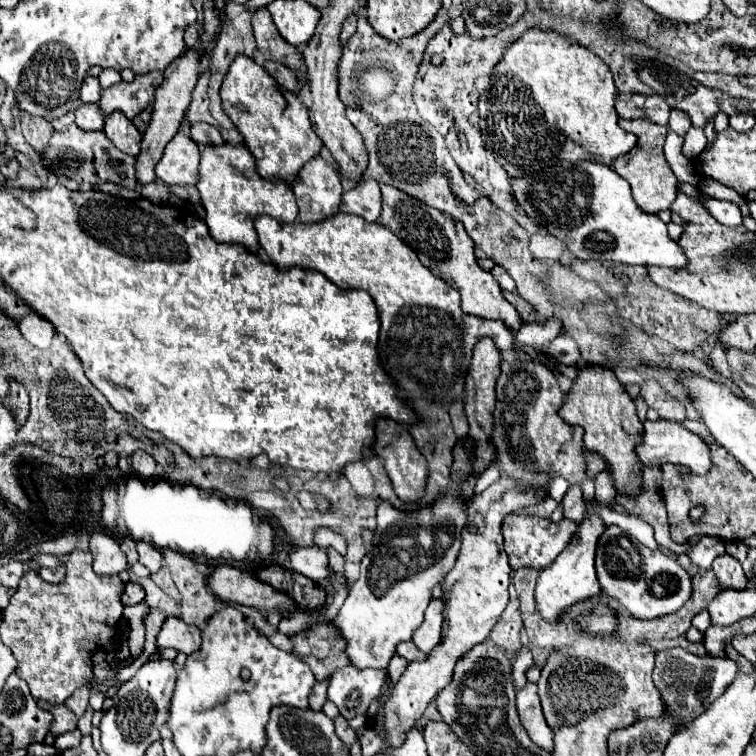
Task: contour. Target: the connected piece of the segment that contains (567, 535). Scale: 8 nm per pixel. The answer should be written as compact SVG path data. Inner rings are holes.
M515 513L509 515L503 521L503 537L505 537L505 551L509 555L511 569L519 569L519 567L545 569L567 547L575 531L577 531L577 523L571 523L569 519L563 519L561 523L553 523L549 519L539 519L531 515L515 515Z

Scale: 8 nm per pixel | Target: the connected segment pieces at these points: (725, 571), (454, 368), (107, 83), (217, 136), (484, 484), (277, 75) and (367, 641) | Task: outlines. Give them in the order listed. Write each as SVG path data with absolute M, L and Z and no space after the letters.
M727 553L719 555L713 561L713 571L725 589L745 589L747 587L747 577L741 569L741 563Z
M339 213L315 225L303 225L301 221L287 225L277 223L273 217L257 217L255 231L259 245L279 269L293 265L315 269L341 289L363 289L373 297L381 319L379 359L385 369L387 359L397 359L387 373L407 397L425 395L443 403L463 399L471 351L483 335L491 337L499 349L511 349L513 339L519 345L541 349L565 333L563 323L555 317L545 323L523 321L523 325L513 331L507 329L503 321L487 321L467 313L461 315L459 293L449 283L433 275L419 261L415 251L399 241L385 225L367 223L357 215Z
M103 69L101 73L99 73L99 85L101 85L101 89L107 89L107 87L111 87L111 85L115 85L115 83L119 83L121 81L121 75L115 71L115 69Z
M193 123L189 127L189 133L191 133L191 139L195 143L199 143L199 145L205 145L205 143L219 145L223 141L221 133L213 125L209 125L209 123Z
M496 464L489 466L479 478L474 488L474 494L481 494L489 485L493 484L500 478L500 471Z
M265 61L265 69L271 73L271 77L273 77L281 87L285 87L285 89L289 89L289 91L293 91L293 93L297 93L297 91L301 89L297 77L293 77L293 71L287 69L287 65L279 65L279 63L275 63L275 61Z
M441 495L431 507L419 511L397 511L387 501L381 501L377 509L377 531L373 549L361 561L361 575L351 583L349 597L333 619L333 627L347 641L345 653L357 669L385 669L395 655L395 647L401 641L411 641L413 631L423 623L423 613L431 601L431 589L443 581L443 577L455 565L455 557L461 545L461 531L467 521L467 503L455 495Z

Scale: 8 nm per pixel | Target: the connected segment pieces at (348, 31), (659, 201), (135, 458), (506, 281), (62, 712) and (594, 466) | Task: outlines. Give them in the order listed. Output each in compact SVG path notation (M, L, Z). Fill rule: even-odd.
M349 15L343 23L343 29L341 29L341 43L345 43L357 29L357 17L355 15Z
M621 119L619 125L637 135L637 145L635 145L635 149L631 149L631 153L617 157L613 161L613 169L623 179L629 181L629 185L633 189L633 199L641 211L659 213L659 211L669 209L669 205L677 197L677 177L675 177L675 173L671 173L671 167L667 165L667 161L663 157L663 143L665 143L667 127L651 123L649 119L631 119L631 121Z
M135 451L135 453L131 455L131 467L133 467L133 471L135 471L137 475L141 475L141 477L153 477L157 463L155 463L155 459L153 459L151 455L147 455L145 451Z
M495 265L495 267L491 269L491 273L497 277L501 289L505 289L505 291L515 291L515 283L513 283L513 279L511 279L499 265Z
M43 705L47 711L53 713L53 723L51 723L51 733L61 735L67 731L73 731L77 727L77 717L67 705Z
M583 451L583 455L585 455L585 469L587 469L587 477L591 477L591 479L595 479L595 475L599 475L601 471L605 471L607 469L607 463L601 459L601 457L597 457L597 453L591 453L591 451Z

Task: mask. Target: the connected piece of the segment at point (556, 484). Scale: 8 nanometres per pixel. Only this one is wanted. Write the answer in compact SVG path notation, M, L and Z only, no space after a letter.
M555 477L549 483L549 495L551 498L555 499L560 503L569 488L569 483L562 477Z

